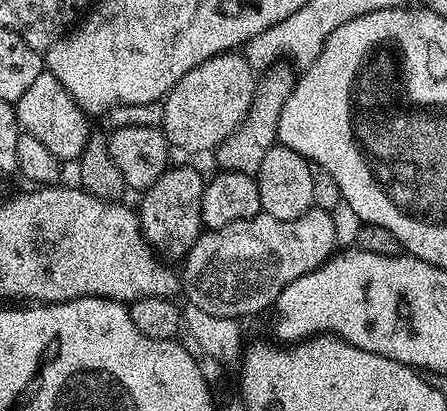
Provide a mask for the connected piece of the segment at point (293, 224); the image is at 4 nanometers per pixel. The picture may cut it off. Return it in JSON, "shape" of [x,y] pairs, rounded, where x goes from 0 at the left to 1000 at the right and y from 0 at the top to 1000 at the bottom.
{"shape":[[[711,506],[691,509],[682,513],[669,533],[651,535],[613,533],[611,526],[584,516],[573,530],[539,535],[537,540],[523,540],[521,545],[503,545],[503,555],[463,560],[447,569],[441,594],[432,594],[432,603],[418,616],[416,628],[407,630],[405,637],[405,706],[412,718],[418,713],[416,732],[438,742],[443,752],[452,754],[452,759],[472,762],[477,769],[485,771],[526,774],[532,779],[548,776],[546,771],[550,764],[579,764],[588,752],[595,757],[600,749],[613,747],[615,730],[624,713],[629,713],[655,681],[664,681],[664,672],[700,662],[718,640],[729,637],[743,618],[752,616],[749,540],[740,530],[747,528],[743,528],[734,513],[716,511]]]}

